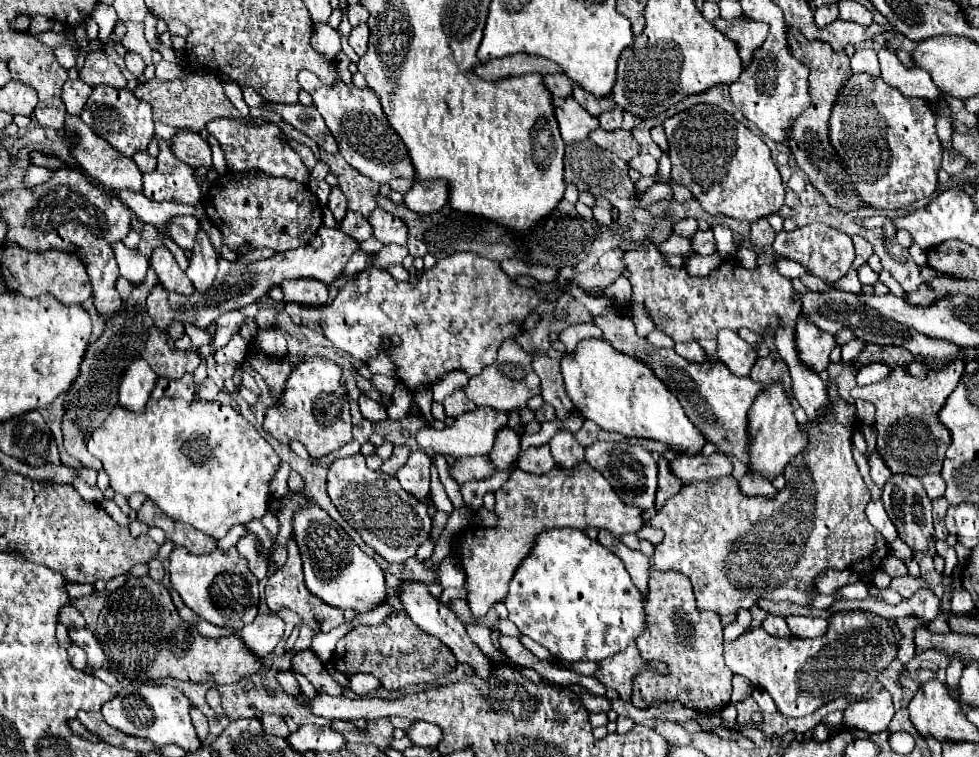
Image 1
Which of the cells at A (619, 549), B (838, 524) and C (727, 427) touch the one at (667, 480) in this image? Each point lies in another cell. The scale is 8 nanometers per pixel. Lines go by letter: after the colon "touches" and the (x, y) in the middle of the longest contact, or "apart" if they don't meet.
A: apart
B: touches (671, 497)
C: apart

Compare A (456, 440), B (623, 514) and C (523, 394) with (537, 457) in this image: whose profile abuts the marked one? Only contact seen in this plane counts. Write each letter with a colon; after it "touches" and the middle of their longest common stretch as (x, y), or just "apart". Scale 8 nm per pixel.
A: apart
B: touches (535, 473)
C: apart

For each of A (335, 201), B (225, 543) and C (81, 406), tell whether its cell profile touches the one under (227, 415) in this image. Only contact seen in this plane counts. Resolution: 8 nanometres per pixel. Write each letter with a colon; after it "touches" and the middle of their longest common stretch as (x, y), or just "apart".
A: apart
B: touches (230, 529)
C: touches (91, 434)

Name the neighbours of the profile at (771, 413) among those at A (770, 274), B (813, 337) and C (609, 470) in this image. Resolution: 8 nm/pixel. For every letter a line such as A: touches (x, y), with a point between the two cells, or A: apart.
A: touches (793, 399)
B: apart
C: apart

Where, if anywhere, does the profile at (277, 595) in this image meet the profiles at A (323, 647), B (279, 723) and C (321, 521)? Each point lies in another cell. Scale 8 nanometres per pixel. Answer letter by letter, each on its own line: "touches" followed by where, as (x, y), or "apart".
A: touches (337, 626)
B: apart
C: touches (305, 582)

